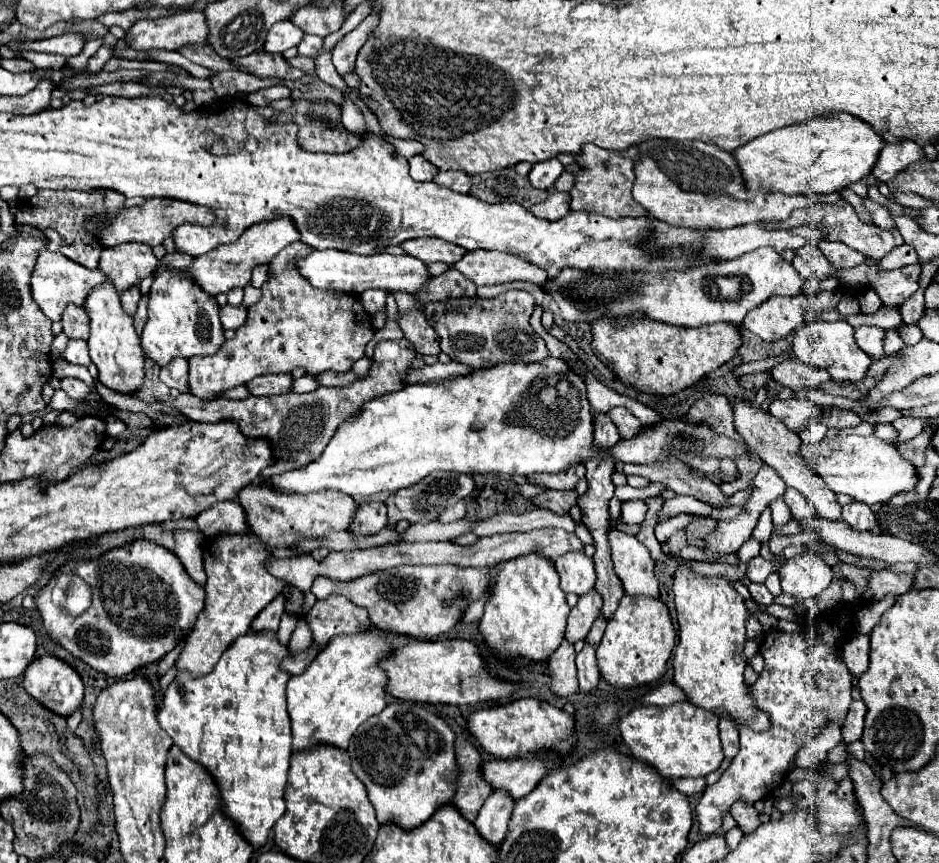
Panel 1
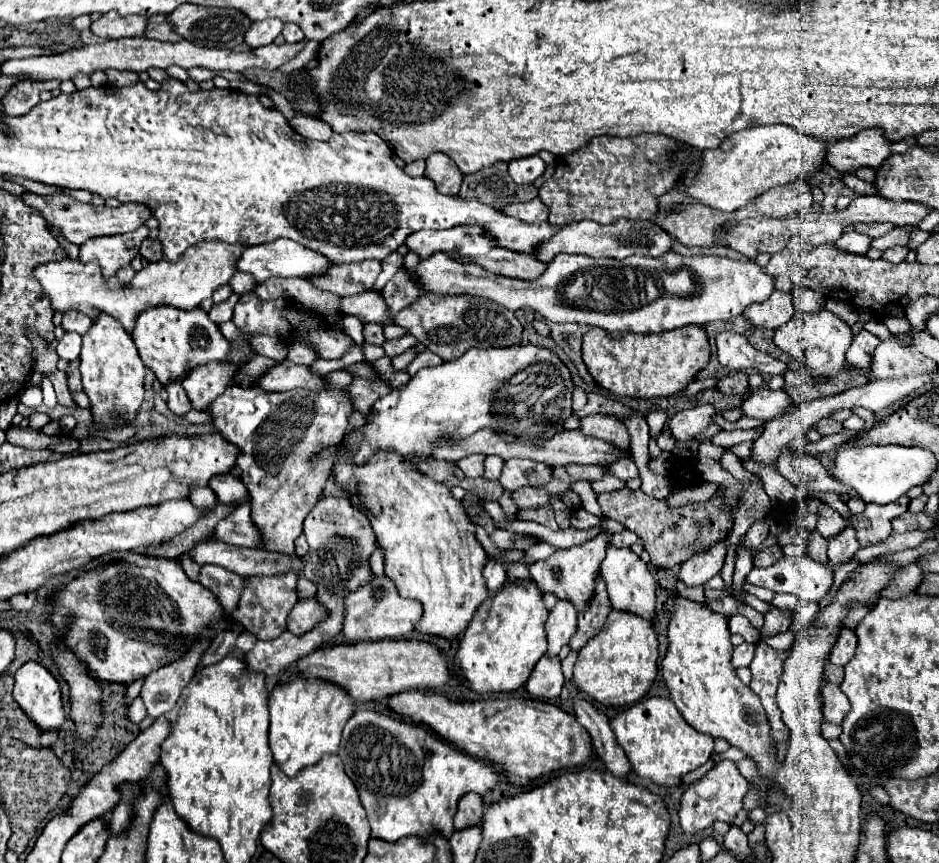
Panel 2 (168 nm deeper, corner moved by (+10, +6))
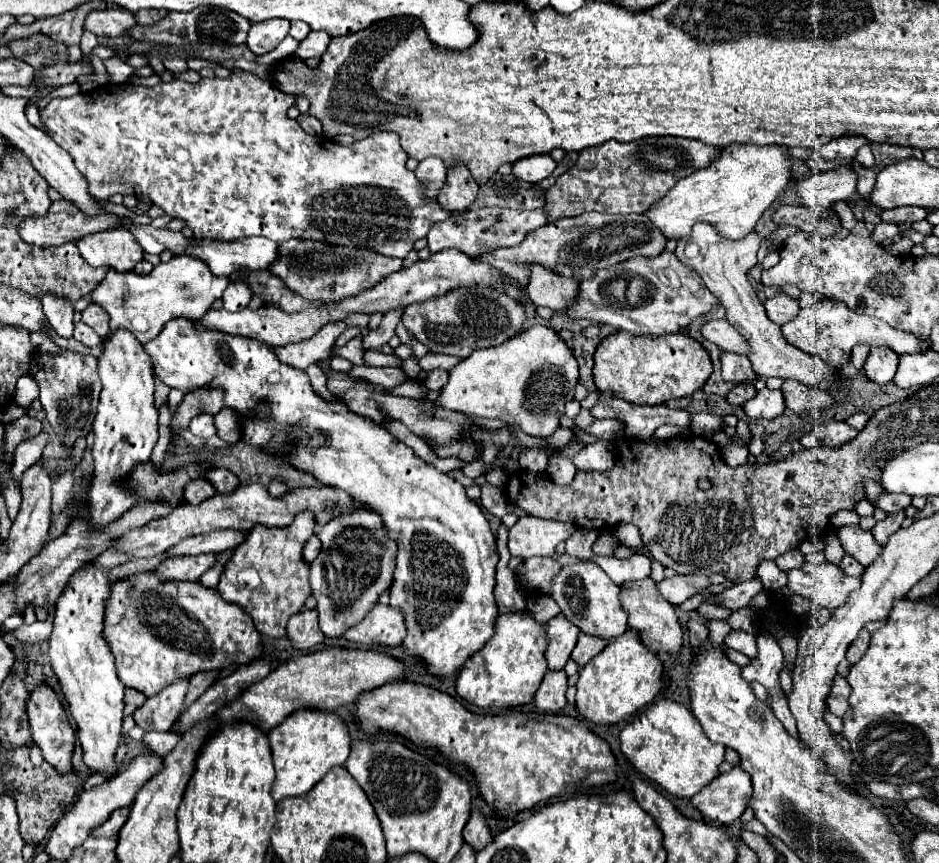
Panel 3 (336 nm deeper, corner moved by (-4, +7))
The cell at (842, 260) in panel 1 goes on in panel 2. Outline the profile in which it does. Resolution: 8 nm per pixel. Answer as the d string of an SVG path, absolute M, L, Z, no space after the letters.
M845 232L837 242L835 246L845 250L845 252L851 252L851 254L865 254L869 250L869 242L871 238L865 236L865 234L857 234L857 232Z

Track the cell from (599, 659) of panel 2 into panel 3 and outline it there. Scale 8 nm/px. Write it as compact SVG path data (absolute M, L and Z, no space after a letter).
M633 629L615 637L579 671L575 707L579 715L595 725L613 725L649 705L661 689L661 661L635 635Z

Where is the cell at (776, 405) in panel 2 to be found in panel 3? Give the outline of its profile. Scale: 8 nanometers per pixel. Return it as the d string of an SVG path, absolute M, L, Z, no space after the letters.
M763 389L743 405L743 411L751 419L773 419L785 411L785 401L781 391Z

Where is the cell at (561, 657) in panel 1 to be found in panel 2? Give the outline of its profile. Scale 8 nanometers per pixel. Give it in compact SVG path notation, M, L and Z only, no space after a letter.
M543 656L533 668L525 686L527 692L537 700L555 700L561 694L563 682L565 678L561 672L561 660Z

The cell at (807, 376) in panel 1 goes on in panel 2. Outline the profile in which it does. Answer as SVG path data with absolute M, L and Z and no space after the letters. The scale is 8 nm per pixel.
M721 332L717 334L717 356L723 366L729 370L743 370L743 368L757 368L761 374L785 374L787 364L755 350L743 334Z

